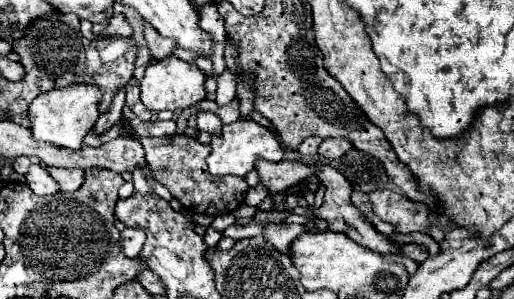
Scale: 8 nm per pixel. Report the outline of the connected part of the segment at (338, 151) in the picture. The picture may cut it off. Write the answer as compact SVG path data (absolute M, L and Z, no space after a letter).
M336 137L336 139L324 139L320 143L320 157L326 157L326 159L340 159L346 151L350 151L354 145L348 141L348 139L342 139L342 137Z

